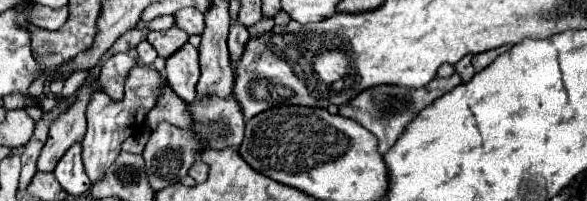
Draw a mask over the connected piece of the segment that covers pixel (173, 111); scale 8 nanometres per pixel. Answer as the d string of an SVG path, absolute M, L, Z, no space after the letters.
M166 81L160 85L160 91L162 93L158 97L158 103L148 113L150 129L158 127L158 123L164 123L164 121L170 123L170 125L182 127L182 129L194 127L194 119L190 115L188 103L184 99L178 99L178 95L174 95L172 87L168 87Z

